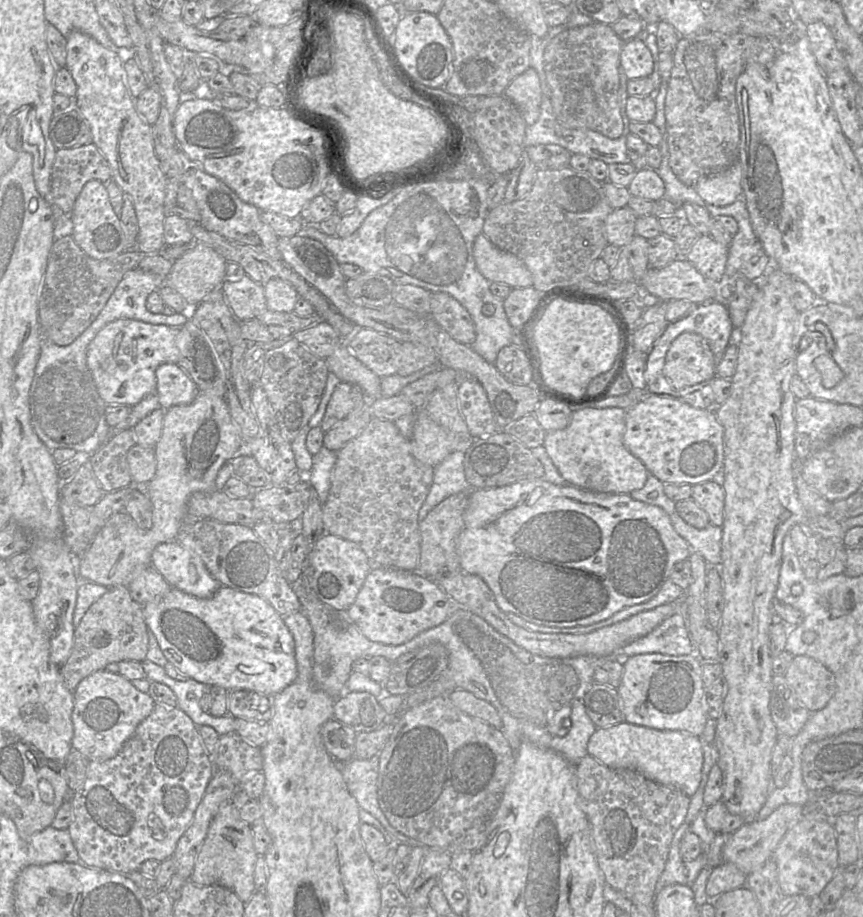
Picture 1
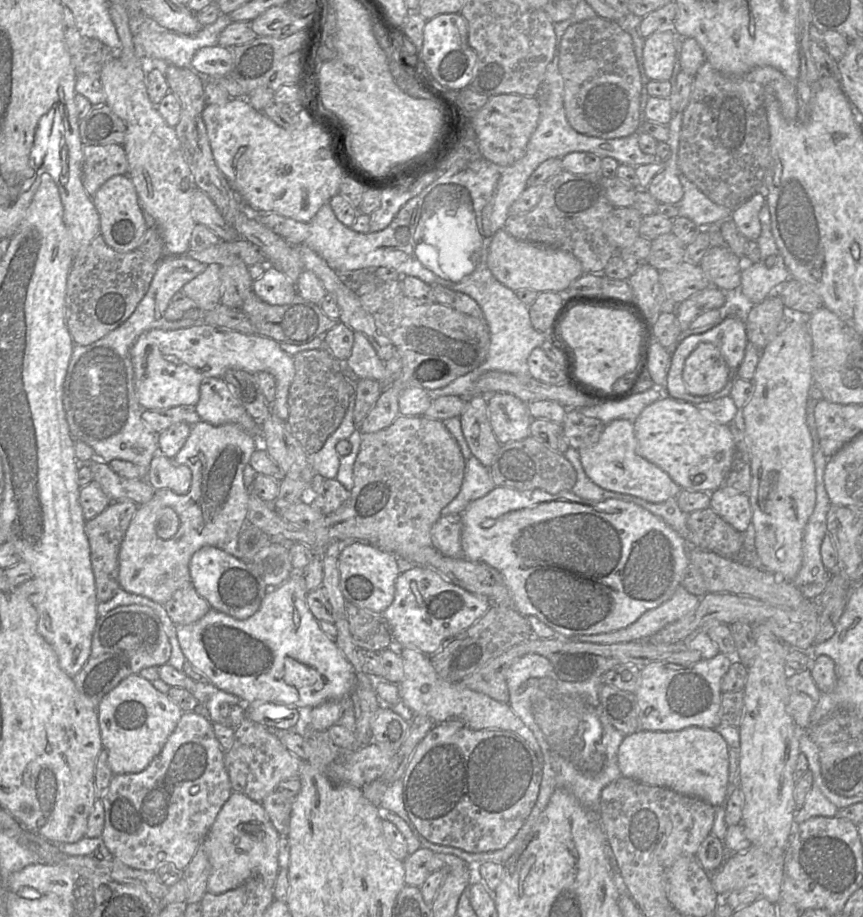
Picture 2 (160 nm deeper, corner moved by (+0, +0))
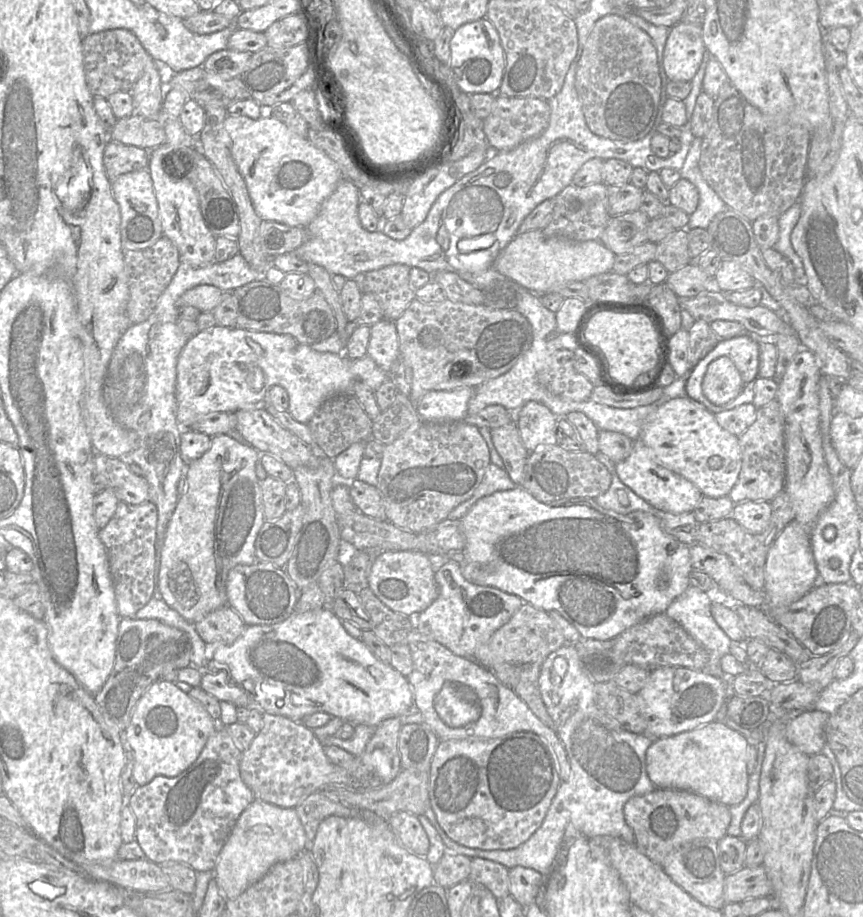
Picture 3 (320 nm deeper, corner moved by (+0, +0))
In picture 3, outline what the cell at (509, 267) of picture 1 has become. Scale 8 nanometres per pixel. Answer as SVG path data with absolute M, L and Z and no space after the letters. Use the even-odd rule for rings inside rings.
M541 230L518 233L494 261L496 270L524 289L542 295L569 282L585 282L593 276L611 272L615 254L601 241L576 242L546 237Z

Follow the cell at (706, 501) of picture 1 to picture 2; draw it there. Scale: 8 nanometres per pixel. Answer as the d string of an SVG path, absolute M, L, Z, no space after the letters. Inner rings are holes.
M722 486L710 492L710 507L739 532L749 527L752 509L747 494Z

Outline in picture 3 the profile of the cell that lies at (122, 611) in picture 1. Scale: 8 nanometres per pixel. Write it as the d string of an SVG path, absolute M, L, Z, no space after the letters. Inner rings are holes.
M122 618L116 638L115 662L94 700L106 723L123 732L130 724L137 702L161 673L190 665L191 644L185 632L156 619Z

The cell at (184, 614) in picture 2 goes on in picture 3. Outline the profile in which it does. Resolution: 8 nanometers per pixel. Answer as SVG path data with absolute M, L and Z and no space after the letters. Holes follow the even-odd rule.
M225 606L210 612L194 626L208 646L215 646L233 643L247 624L235 610Z

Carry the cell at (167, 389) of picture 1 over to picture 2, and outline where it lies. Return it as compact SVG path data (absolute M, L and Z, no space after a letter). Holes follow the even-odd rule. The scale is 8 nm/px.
M207 378L200 385L200 397L194 406L202 421L212 425L235 424L251 434L256 441L260 440L260 425L247 413L240 401L230 392L221 378Z

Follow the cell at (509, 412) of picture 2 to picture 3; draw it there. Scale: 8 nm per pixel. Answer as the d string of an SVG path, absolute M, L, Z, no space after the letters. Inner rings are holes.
M529 401L514 413L525 448L531 452L540 445L556 444L558 417L544 405Z

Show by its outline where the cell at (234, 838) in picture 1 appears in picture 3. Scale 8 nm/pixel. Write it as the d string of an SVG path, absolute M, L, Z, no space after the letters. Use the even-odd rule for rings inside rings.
M255 799L241 813L222 848L213 869L214 880L225 899L233 900L274 865L296 857L308 845L304 826L294 808L282 808Z

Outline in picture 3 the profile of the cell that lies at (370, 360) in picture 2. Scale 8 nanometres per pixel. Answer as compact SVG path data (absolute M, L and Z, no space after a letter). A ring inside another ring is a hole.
M382 319L370 326L367 355L390 375L393 363L400 354L395 321Z

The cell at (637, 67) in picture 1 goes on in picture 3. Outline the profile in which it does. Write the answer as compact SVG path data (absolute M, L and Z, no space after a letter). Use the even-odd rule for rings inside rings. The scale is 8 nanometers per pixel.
M680 22L670 32L660 59L668 81L690 82L709 53L703 41L702 25Z

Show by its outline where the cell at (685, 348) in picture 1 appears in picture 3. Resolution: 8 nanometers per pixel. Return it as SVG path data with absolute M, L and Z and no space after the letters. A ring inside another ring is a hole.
M721 356L708 365L702 381L705 398L716 406L733 401L743 387L744 382L737 368L726 356Z

